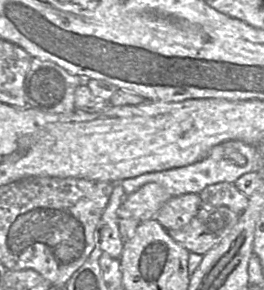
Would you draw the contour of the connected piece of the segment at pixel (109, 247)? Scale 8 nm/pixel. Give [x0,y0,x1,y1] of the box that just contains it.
[97,184,126,259]

